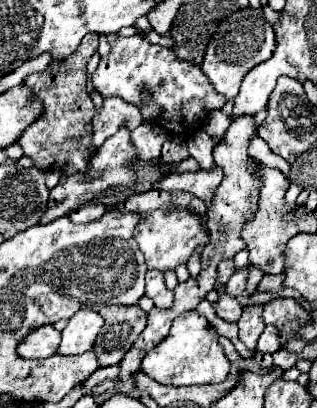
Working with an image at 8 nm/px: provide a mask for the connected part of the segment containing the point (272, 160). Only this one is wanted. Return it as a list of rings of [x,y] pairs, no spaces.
[[[257,136],[257,138],[253,138],[251,140],[253,144],[251,144],[251,148],[249,148],[249,154],[251,156],[255,156],[255,160],[257,162],[261,162],[261,164],[265,164],[265,166],[273,166],[273,168],[277,168],[277,170],[281,170],[281,174],[283,176],[291,176],[291,164],[287,162],[287,160],[281,160],[281,156],[277,156],[277,154],[273,154],[271,152],[271,148]]]

